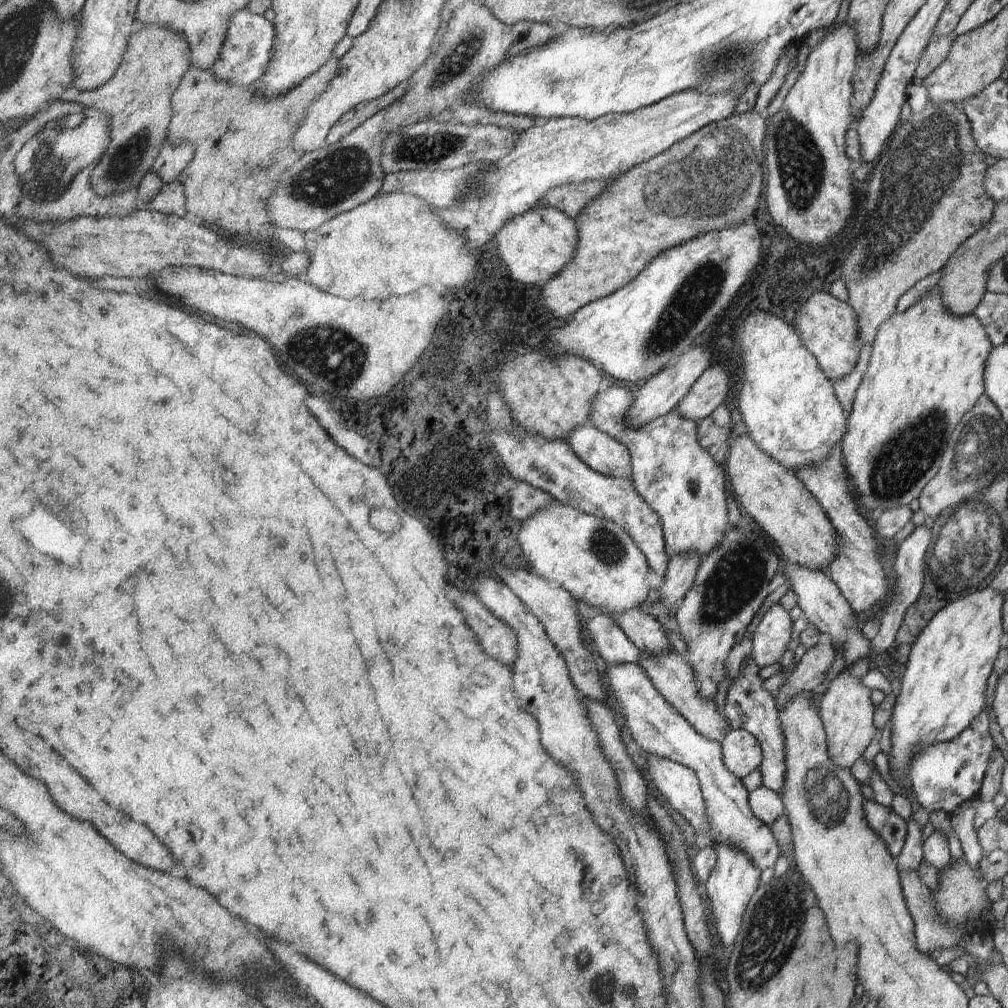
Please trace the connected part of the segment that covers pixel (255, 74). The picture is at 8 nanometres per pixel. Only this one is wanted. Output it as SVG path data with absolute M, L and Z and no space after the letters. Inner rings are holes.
M241 10L237 16L231 16L231 24L227 30L227 40L221 56L217 58L214 72L219 80L237 84L237 86L252 87L265 76L272 63L273 50L276 47L277 30L274 22L259 16L251 10Z

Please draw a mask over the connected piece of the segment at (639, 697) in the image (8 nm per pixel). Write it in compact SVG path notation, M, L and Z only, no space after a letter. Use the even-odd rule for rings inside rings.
M629 662L607 663L604 671L636 744L647 753L659 754L684 765L699 778L700 792L707 810L709 832L713 836L712 842L741 850L752 862L753 868L757 868L759 872L766 868L773 869L780 854L777 844L769 826L753 816L751 806L748 805L748 792L742 786L740 778L728 772L720 744L700 736L665 700L653 684L652 678L640 665Z

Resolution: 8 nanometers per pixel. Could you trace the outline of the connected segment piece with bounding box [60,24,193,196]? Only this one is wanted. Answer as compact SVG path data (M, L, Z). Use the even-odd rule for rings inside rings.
M145 24L138 29L129 38L128 52L108 84L96 90L79 90L72 86L60 99L80 103L86 108L99 108L112 117L113 142L92 176L93 185L101 196L136 188L151 173L172 124L173 94L192 68L193 50L181 32L157 24Z

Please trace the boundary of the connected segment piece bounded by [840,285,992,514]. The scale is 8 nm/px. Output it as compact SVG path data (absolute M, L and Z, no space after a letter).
M936 285L933 286L927 294L923 294L921 298L918 298L917 302L915 302L913 306L909 306L904 312L893 312L893 314L877 328L875 340L873 340L873 344L870 345L869 362L865 374L863 374L863 378L861 378L861 384L859 384L859 388L857 392L855 392L851 410L846 418L845 434L842 434L840 441L842 466L846 472L850 486L855 488L857 494L859 494L859 504L862 504L864 508L876 514L882 510L909 506L911 500L918 499L925 484L937 473L941 456L943 456L943 452L948 446L952 433L955 431L955 426L957 426L959 420L973 408L975 402L983 395L982 375L985 360L987 360L991 348L991 344L989 340L987 340L987 336L985 336L981 324L975 320L975 316L972 314L967 314L967 316L953 316L953 314L945 312L945 308L943 308L943 304L941 304L941 298L939 298L939 288L937 288Z

